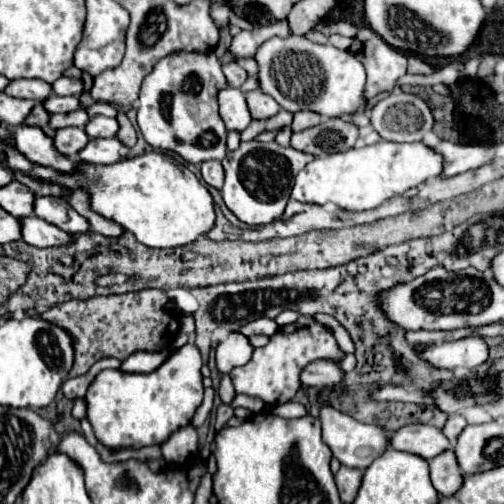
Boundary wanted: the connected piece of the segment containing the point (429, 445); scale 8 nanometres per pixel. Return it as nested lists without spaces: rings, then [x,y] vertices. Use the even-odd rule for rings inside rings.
[[[403,425],[389,435],[389,447],[433,459],[435,455],[449,449],[447,437],[433,425]]]

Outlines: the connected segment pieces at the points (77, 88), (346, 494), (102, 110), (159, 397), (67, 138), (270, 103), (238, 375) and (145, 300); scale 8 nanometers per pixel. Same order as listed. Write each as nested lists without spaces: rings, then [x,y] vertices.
[[[59,77],[55,83],[51,83],[55,89],[55,95],[79,95],[83,91],[83,81],[71,79],[71,77]]]
[[[341,465],[341,469],[335,473],[335,483],[343,503],[353,503],[361,485],[361,477],[363,477],[361,469],[351,469],[345,465]]]
[[[93,103],[91,107],[87,107],[87,115],[93,117],[93,115],[105,115],[105,117],[115,117],[117,115],[117,109],[109,103]]]
[[[185,343],[177,349],[159,369],[143,375],[143,373],[123,373],[119,369],[101,371],[91,383],[85,401],[87,401],[87,419],[91,421],[97,439],[111,449],[139,449],[153,443],[163,443],[167,437],[191,423],[191,417],[199,409],[203,401],[203,383],[201,383],[201,353],[195,343]]]
[[[63,127],[55,131],[53,143],[55,149],[59,149],[59,153],[67,153],[67,157],[75,157],[87,145],[87,133],[79,127]]]
[[[261,89],[247,91],[245,99],[247,99],[247,105],[249,105],[249,111],[251,111],[253,119],[269,119],[279,111],[277,101],[271,95],[263,93]]]
[[[301,315],[295,323],[281,327],[265,347],[255,349],[251,361],[243,367],[235,367],[229,373],[229,377],[233,379],[233,387],[237,393],[259,397],[267,405],[279,405],[279,403],[287,403],[293,399],[293,395],[301,387],[299,373],[307,363],[315,359],[339,361],[343,359],[343,355],[345,353],[337,347],[333,333],[325,325],[317,323],[309,315]]]
[[[141,289],[111,297],[97,295],[91,299],[71,299],[67,303],[55,305],[47,313],[43,313],[43,319],[65,329],[71,335],[75,361],[69,377],[77,377],[87,373],[95,361],[105,357],[125,361],[137,351],[167,349],[179,331],[179,315],[163,307],[167,301],[169,297],[159,289]]]

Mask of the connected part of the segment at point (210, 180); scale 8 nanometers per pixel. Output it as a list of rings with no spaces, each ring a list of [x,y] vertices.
[[[205,161],[201,165],[201,175],[203,175],[203,181],[215,189],[219,189],[223,185],[223,167],[219,161]]]

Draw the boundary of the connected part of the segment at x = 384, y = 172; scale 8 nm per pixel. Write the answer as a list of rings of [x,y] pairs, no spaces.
[[[381,139],[375,145],[353,147],[345,153],[333,153],[327,157],[313,159],[297,175],[291,197],[303,203],[317,205],[331,201],[347,211],[363,211],[379,207],[383,201],[401,195],[427,179],[439,177],[441,171],[443,155],[435,153],[435,149],[427,147],[425,143],[391,143]]]

